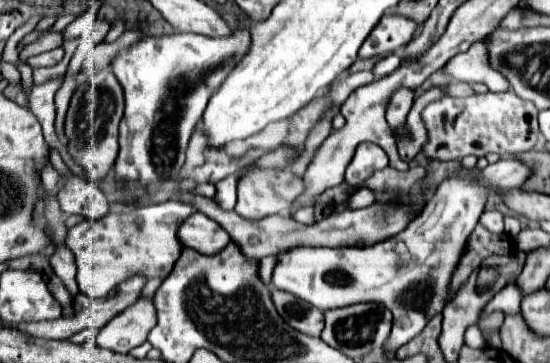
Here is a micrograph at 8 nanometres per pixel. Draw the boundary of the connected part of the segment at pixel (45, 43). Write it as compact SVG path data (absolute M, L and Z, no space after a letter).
M59 30L59 32L45 32L45 34L41 34L35 42L27 44L25 50L21 50L21 60L25 62L29 56L37 56L37 54L41 54L41 52L59 48L61 42L63 42L63 30Z

